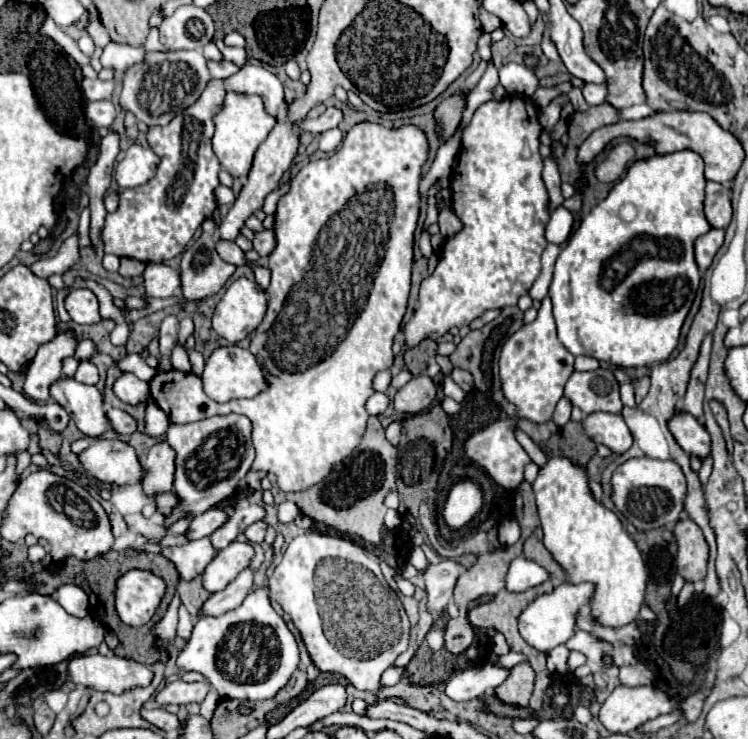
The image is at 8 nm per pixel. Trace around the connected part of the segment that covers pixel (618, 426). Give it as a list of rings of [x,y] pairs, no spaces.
[[[594,412],[584,418],[582,426],[596,444],[608,446],[614,454],[622,454],[632,446],[632,434],[620,414]]]

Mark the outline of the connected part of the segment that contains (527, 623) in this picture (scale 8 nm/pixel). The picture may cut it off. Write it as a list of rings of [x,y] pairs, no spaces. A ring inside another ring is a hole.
[[[564,582],[558,588],[554,588],[554,592],[538,596],[520,614],[520,634],[522,634],[522,638],[532,648],[536,648],[538,652],[544,652],[544,654],[548,654],[558,644],[564,644],[576,632],[576,614],[580,612],[582,606],[588,604],[588,600],[592,598],[592,592],[594,592],[594,586],[588,584],[588,582],[582,582],[582,584],[566,584]]]

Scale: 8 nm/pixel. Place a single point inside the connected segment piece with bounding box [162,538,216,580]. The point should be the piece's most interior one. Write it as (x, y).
(190, 560)

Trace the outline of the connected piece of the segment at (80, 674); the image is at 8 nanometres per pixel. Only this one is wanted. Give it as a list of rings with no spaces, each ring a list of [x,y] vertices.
[[[80,654],[68,662],[68,676],[86,688],[122,694],[136,686],[148,686],[154,674],[150,666],[116,654]]]

